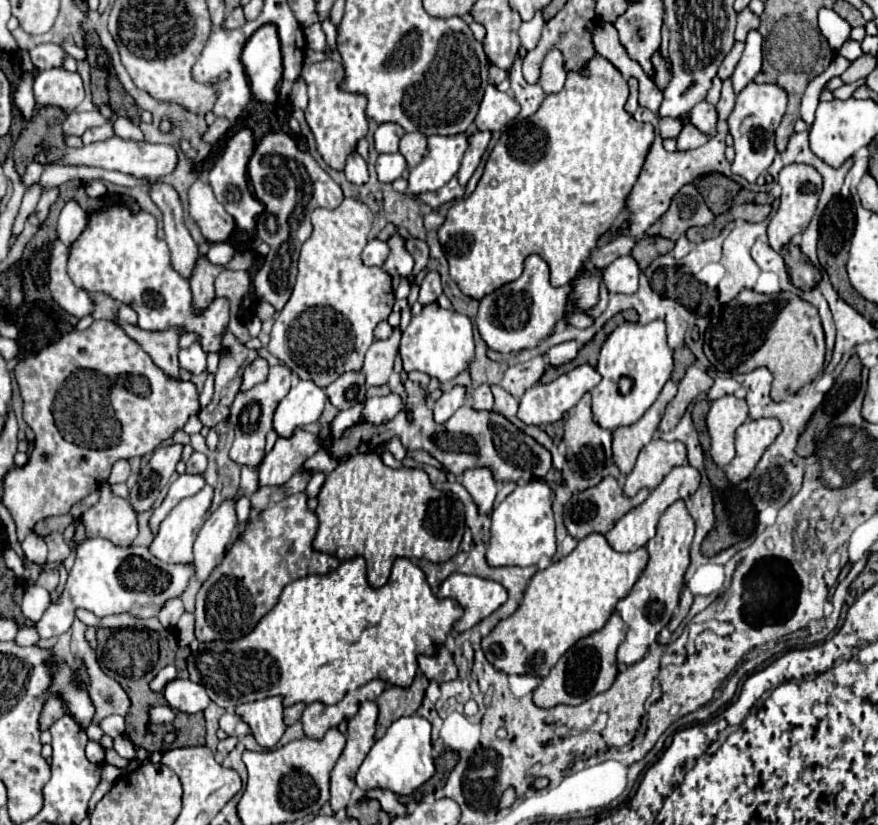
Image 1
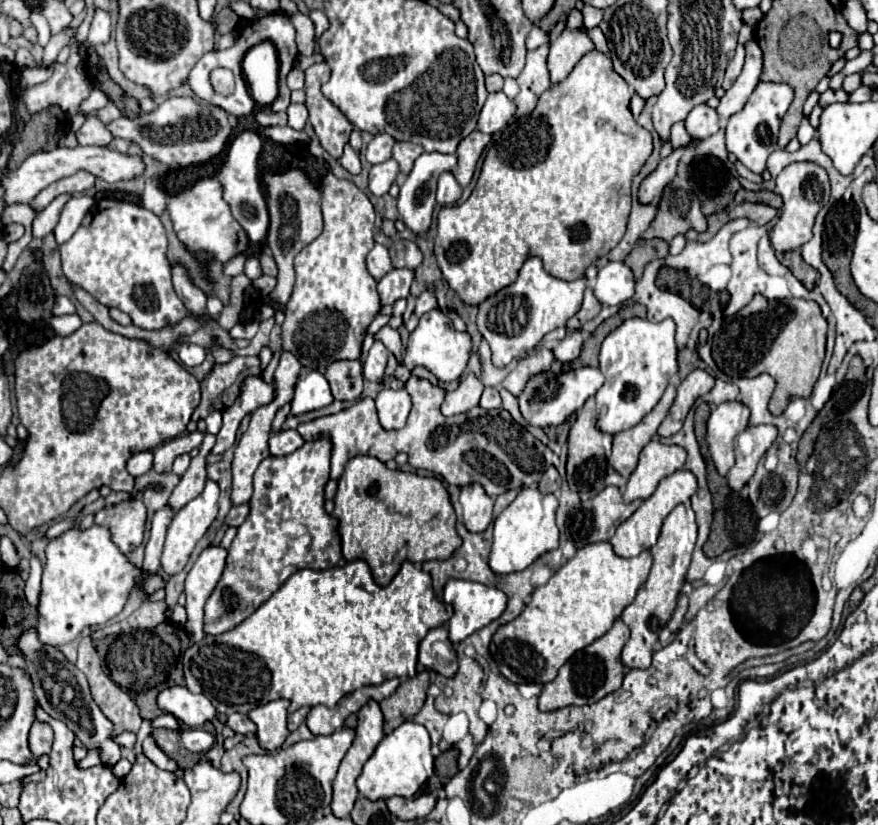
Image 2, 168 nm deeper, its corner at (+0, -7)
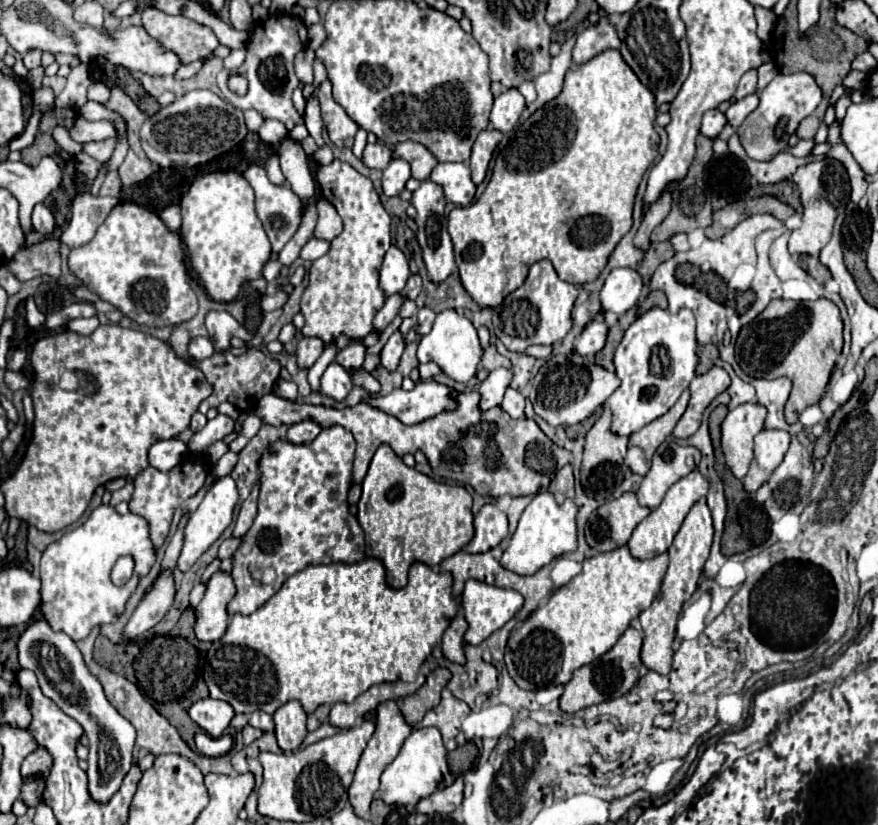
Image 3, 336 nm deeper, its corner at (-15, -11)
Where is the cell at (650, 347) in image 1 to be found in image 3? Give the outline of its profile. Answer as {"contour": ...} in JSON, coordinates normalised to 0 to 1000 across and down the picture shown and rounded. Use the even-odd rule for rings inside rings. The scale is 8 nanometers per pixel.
{"contour":[[[743,373],[731,381],[711,405],[699,427],[702,456],[708,461],[706,470],[690,485],[697,495],[697,524],[718,528],[743,509],[756,504],[784,470],[793,456],[793,388],[786,376],[763,381],[761,376]]]}

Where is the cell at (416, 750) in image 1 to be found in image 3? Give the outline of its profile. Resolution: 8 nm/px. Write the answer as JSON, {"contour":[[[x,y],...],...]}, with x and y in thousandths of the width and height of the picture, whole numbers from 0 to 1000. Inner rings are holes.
{"contour":[[[474,882],[462,895],[451,921],[442,926],[440,933],[435,936],[431,962],[442,975],[458,975],[458,977],[469,975],[472,977],[478,967],[487,967],[497,958],[513,953],[517,948],[516,943],[518,945],[510,931],[509,909],[503,902],[501,887],[497,882]],[[505,945],[510,948],[508,949],[510,953],[505,953]]]}

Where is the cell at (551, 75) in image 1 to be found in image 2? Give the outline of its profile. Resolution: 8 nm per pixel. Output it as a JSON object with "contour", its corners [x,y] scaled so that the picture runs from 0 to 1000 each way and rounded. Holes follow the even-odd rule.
{"contour":[[[644,36],[634,48],[628,51],[625,61],[625,90],[628,99],[634,102],[639,95],[646,95],[648,85],[669,65],[675,61],[678,53],[664,36]]]}

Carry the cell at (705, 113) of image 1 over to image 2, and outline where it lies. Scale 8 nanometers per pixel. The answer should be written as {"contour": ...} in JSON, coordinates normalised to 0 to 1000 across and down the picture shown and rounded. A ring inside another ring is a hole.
{"contour":[[[796,126],[780,143],[780,155],[794,170],[805,167],[805,165],[810,165],[810,162],[814,162],[819,158],[817,136],[812,131],[808,131],[805,126]]]}

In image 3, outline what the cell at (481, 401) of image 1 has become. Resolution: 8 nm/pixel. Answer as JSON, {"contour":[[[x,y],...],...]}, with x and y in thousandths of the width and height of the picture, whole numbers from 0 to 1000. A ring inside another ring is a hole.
{"contour":[[[579,470],[576,478],[574,478],[574,485],[572,485],[572,497],[579,499],[583,507],[595,507],[597,504],[597,480],[585,473],[585,470]]]}

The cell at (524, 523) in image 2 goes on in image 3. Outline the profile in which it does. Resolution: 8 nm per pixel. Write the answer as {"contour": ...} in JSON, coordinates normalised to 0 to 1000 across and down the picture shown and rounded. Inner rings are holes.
{"contour":[[[615,596],[608,601],[608,606],[599,613],[588,645],[581,652],[579,664],[572,672],[569,684],[592,698],[604,698],[613,693],[617,686],[626,684],[633,674],[654,669],[656,667],[656,611],[645,604],[640,611],[631,606],[626,596]]]}

